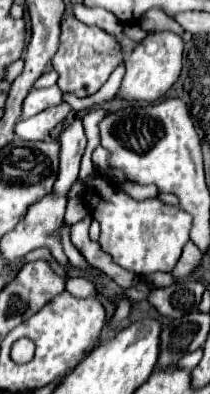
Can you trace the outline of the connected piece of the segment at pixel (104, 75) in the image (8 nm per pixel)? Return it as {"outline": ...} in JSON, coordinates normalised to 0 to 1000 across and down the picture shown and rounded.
{"outline":[[[319,43],[290,58],[290,109],[252,145],[252,175],[281,185],[281,226],[338,231],[367,246],[424,246],[481,226],[481,216],[519,201],[548,170],[586,160],[586,135],[567,104],[500,84],[490,74],[395,63],[357,43]]]}

